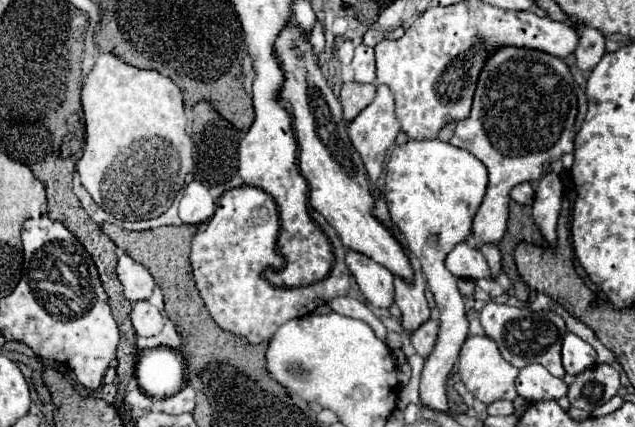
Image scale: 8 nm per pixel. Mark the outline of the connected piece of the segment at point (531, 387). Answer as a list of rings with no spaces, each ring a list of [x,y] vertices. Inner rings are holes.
[[[528,364],[516,378],[516,390],[526,402],[540,402],[562,398],[568,386],[562,378],[552,376],[542,364]]]

